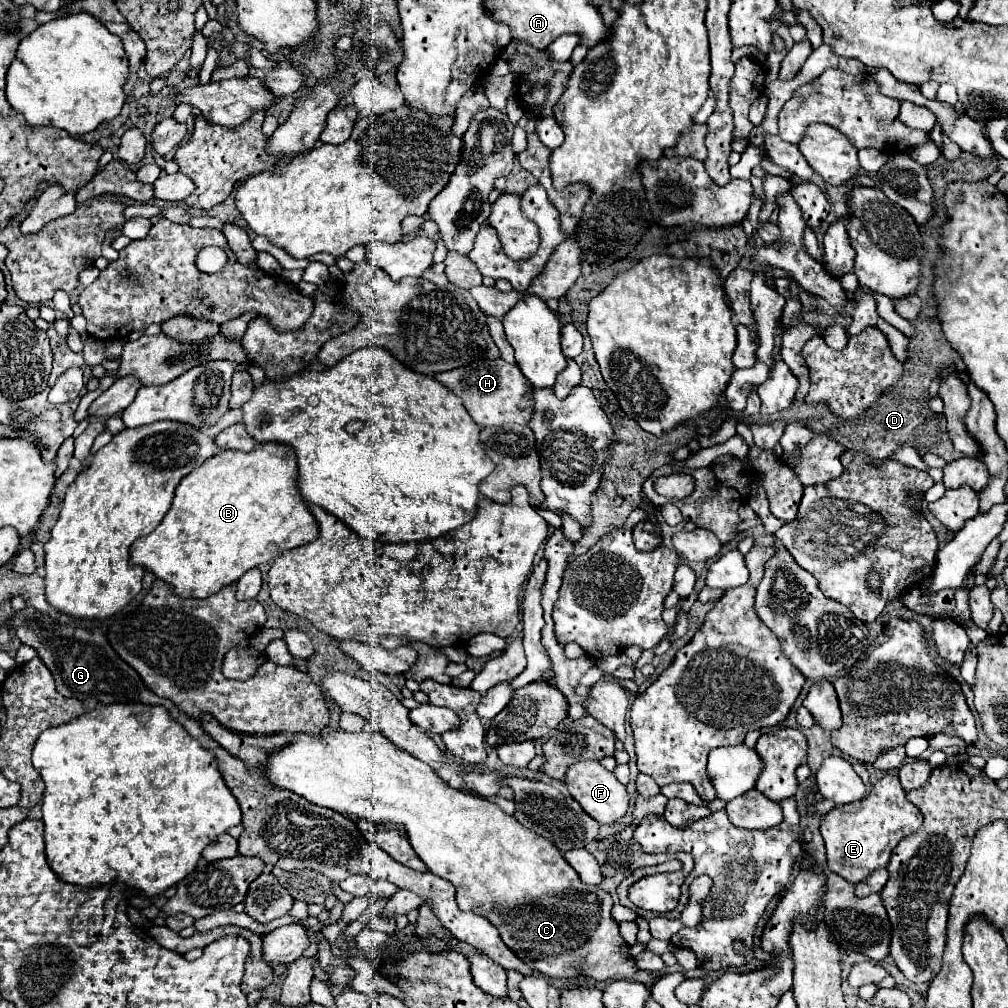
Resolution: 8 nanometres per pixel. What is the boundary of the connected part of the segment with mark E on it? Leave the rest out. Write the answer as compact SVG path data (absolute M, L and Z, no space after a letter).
M885 774L875 786L873 790L865 796L865 800L859 802L857 810L849 812L849 806L835 806L831 812L827 812L823 816L821 822L821 836L825 840L825 848L827 848L827 868L839 876L843 876L847 882L851 884L859 884L863 880L867 880L873 870L877 868L885 868L891 860L891 852L893 848L909 834L917 832L923 824L923 814L907 800L905 790L899 782L899 776L895 774Z

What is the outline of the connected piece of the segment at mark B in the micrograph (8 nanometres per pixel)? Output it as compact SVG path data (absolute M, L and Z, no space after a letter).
M263 442L251 452L221 450L179 482L173 504L161 524L131 546L131 564L145 566L171 584L183 598L205 598L219 588L237 582L247 570L281 556L283 550L317 540L319 524L299 492L297 472L297 454L289 444Z

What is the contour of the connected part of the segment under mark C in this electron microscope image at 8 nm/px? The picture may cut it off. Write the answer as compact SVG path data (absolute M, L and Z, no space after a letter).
M335 730L335 732L329 732L327 736L315 736L315 734L309 734L309 732L295 732L293 734L293 740L289 744L285 744L283 748L271 752L263 764L263 768L259 768L261 774L267 778L267 782L273 786L273 788L283 788L283 790L291 790L303 798L307 798L309 802L317 804L317 806L325 806L325 808L331 808L335 812L341 812L353 820L357 818L369 818L373 822L393 822L393 824L401 824L405 826L407 834L409 834L409 842L413 846L413 850L417 852L417 856L425 862L427 870L431 870L433 874L449 880L455 890L457 890L457 906L461 910L471 910L479 916L485 916L489 920L493 920L493 926L499 930L501 934L501 940L527 964L531 966L533 970L545 974L545 976L551 976L551 978L557 978L557 980L569 980L573 984L593 984L593 982L615 982L615 980L633 980L639 972L637 968L637 962L633 956L629 956L629 944L621 938L619 934L619 924L613 920L611 916L611 896L597 888L597 886L587 886L581 882L579 874L569 866L569 862L563 858L561 850L557 850L549 840L545 840L543 836L531 832L529 828L521 826L517 822L515 816L507 816L495 802L487 800L487 798L479 798L479 796L471 796L471 794L465 794L465 792L459 792L455 788L451 788L447 782L443 782L439 778L439 774L423 760L411 756L409 752L401 750L397 744L393 744L389 738L385 738L381 732L367 732L367 730L361 730L361 732L345 732L345 730Z

